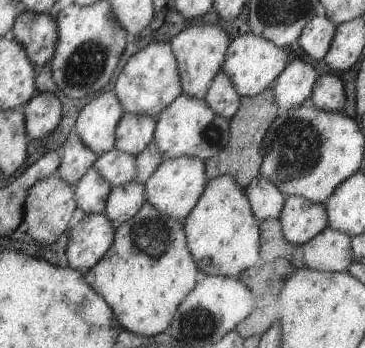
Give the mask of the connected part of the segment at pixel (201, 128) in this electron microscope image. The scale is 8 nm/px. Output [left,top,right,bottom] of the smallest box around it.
[153,91,229,161]

